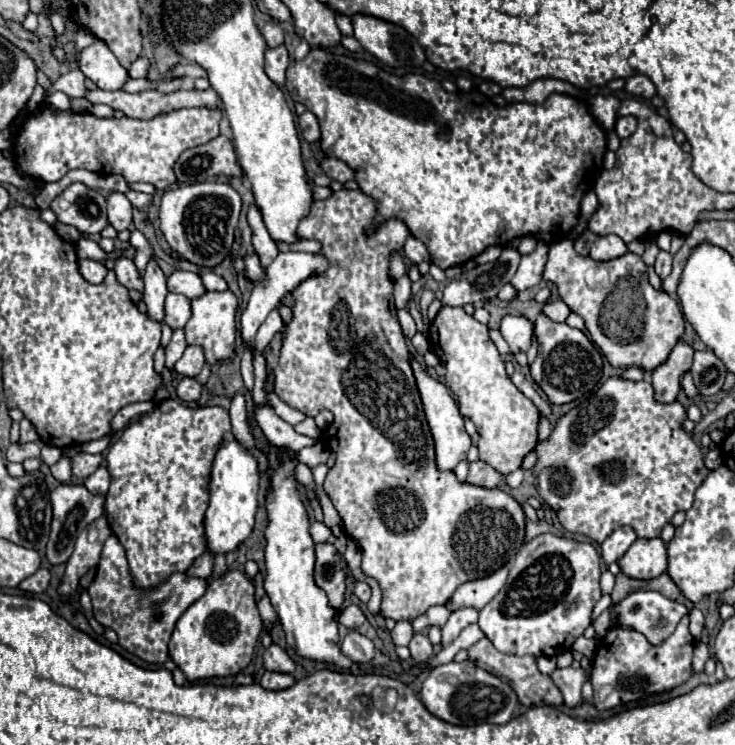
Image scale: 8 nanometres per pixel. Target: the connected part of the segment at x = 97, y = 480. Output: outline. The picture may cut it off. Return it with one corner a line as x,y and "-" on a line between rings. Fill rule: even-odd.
102,464
94,474
90,474
90,476
84,480
84,486
90,490
90,494
104,496
106,490
110,488
110,472
106,470
106,466

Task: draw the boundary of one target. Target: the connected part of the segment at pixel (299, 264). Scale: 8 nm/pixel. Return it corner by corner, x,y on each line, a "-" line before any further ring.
280,252
276,256
276,260
266,268
266,276
264,282
254,286
252,296
248,300
246,310
240,316
240,334
242,334
242,342
244,344
254,344
256,332
260,328
260,324
266,320
266,316
270,314
270,310
280,302
280,298
288,292
292,292
298,284
302,284
306,278
314,276
314,274
324,274
326,272
326,256
322,254
306,254
306,252

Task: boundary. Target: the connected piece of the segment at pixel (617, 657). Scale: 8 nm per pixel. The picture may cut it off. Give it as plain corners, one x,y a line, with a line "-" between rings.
682,618
676,632
660,646
652,646
640,632
632,628
614,626
598,642
592,664
594,706
610,710
630,702
640,702
652,694
670,692
692,676
692,648
694,638
688,632
688,618

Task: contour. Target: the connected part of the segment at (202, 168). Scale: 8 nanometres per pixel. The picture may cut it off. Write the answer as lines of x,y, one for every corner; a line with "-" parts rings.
220,134
206,146
184,150
174,164
174,174
180,184
204,182
214,176
242,176
242,168
236,160
234,146
228,136

